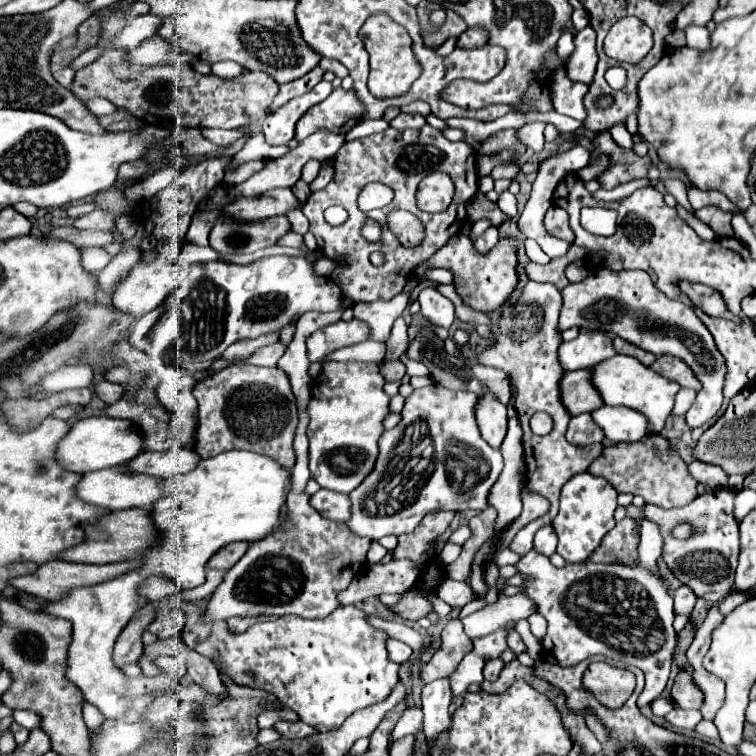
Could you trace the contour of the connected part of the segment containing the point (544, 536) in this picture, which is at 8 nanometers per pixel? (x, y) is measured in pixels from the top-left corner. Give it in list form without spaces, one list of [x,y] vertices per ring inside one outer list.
[[[545,525],[537,531],[535,535],[535,543],[533,543],[533,549],[537,549],[539,553],[543,555],[553,555],[555,553],[555,547],[557,547],[557,533],[553,529],[553,525]]]

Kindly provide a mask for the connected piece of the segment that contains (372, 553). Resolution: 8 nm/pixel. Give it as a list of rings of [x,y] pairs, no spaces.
[[[373,541],[371,547],[369,547],[369,551],[367,551],[367,561],[369,563],[381,563],[385,555],[387,555],[387,551],[377,541]]]

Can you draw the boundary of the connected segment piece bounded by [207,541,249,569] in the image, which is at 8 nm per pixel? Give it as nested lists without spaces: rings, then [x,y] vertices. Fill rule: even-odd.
[[[235,541],[231,545],[225,545],[221,547],[209,561],[207,561],[207,567],[217,567],[217,569],[229,569],[233,563],[237,563],[245,551],[247,551],[249,543],[247,541]]]

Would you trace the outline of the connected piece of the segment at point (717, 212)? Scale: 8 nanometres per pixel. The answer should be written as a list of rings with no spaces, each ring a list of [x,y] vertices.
[[[703,207],[695,211],[695,217],[707,223],[719,237],[733,237],[733,227],[731,227],[731,213],[725,213],[717,207]]]

